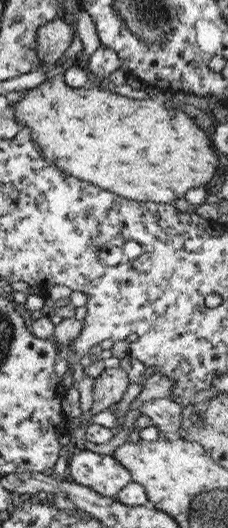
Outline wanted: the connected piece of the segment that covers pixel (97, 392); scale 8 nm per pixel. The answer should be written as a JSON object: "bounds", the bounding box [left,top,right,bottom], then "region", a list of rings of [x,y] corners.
{"bounds":[90,367,128,414],"region":[[[121,367],[102,370],[91,386],[93,401],[90,411],[92,414],[100,413],[111,404],[118,403],[127,386],[128,378],[126,371]]]}

